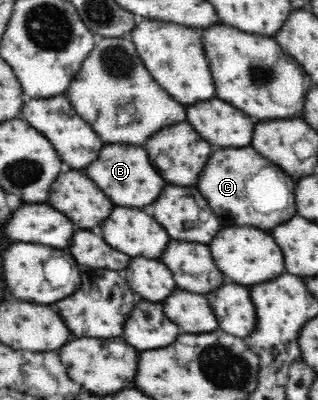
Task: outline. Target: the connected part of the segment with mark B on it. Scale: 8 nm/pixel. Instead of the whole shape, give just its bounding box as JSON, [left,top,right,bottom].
[86,145,166,209]

